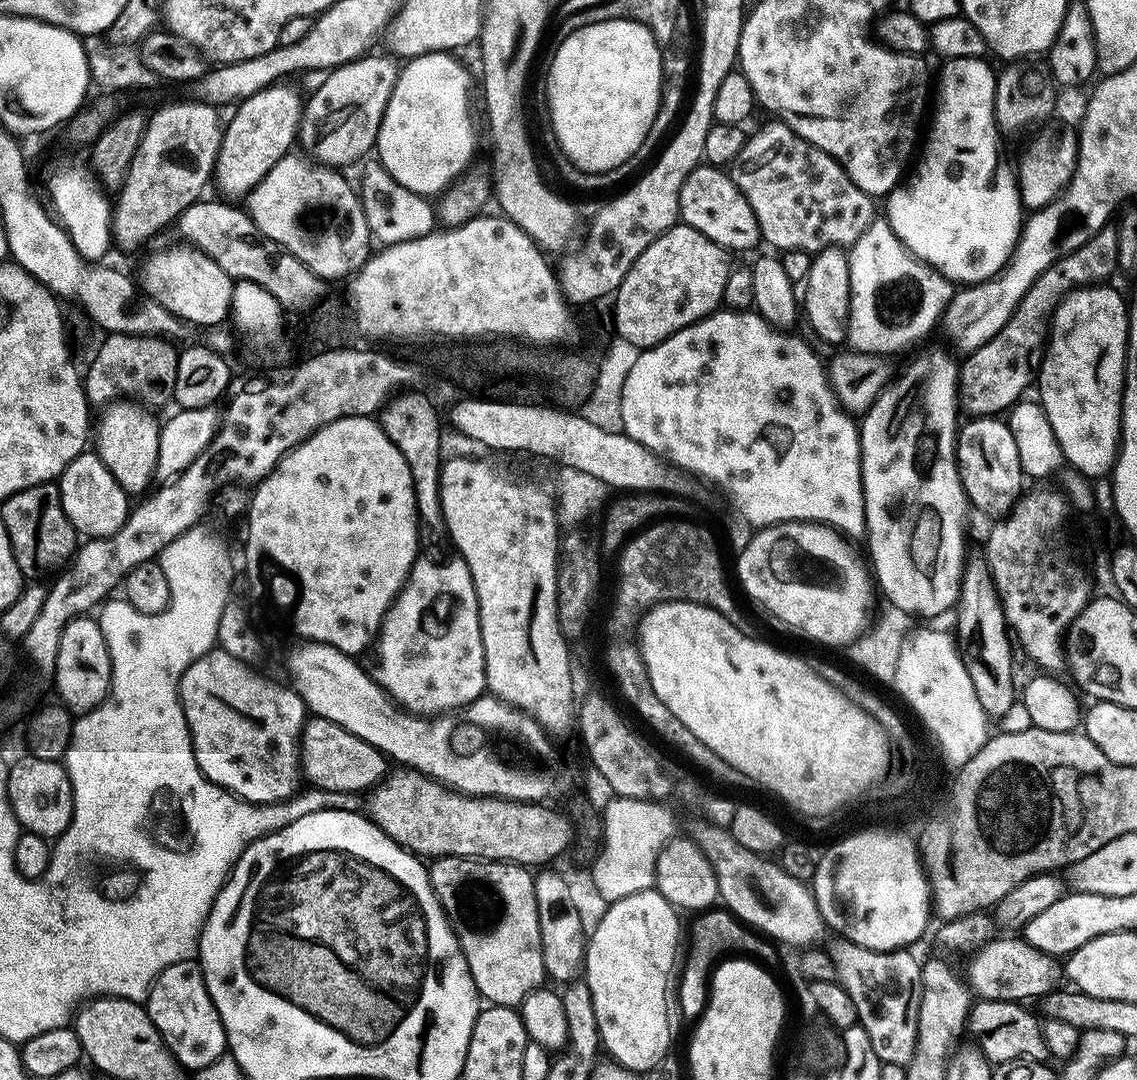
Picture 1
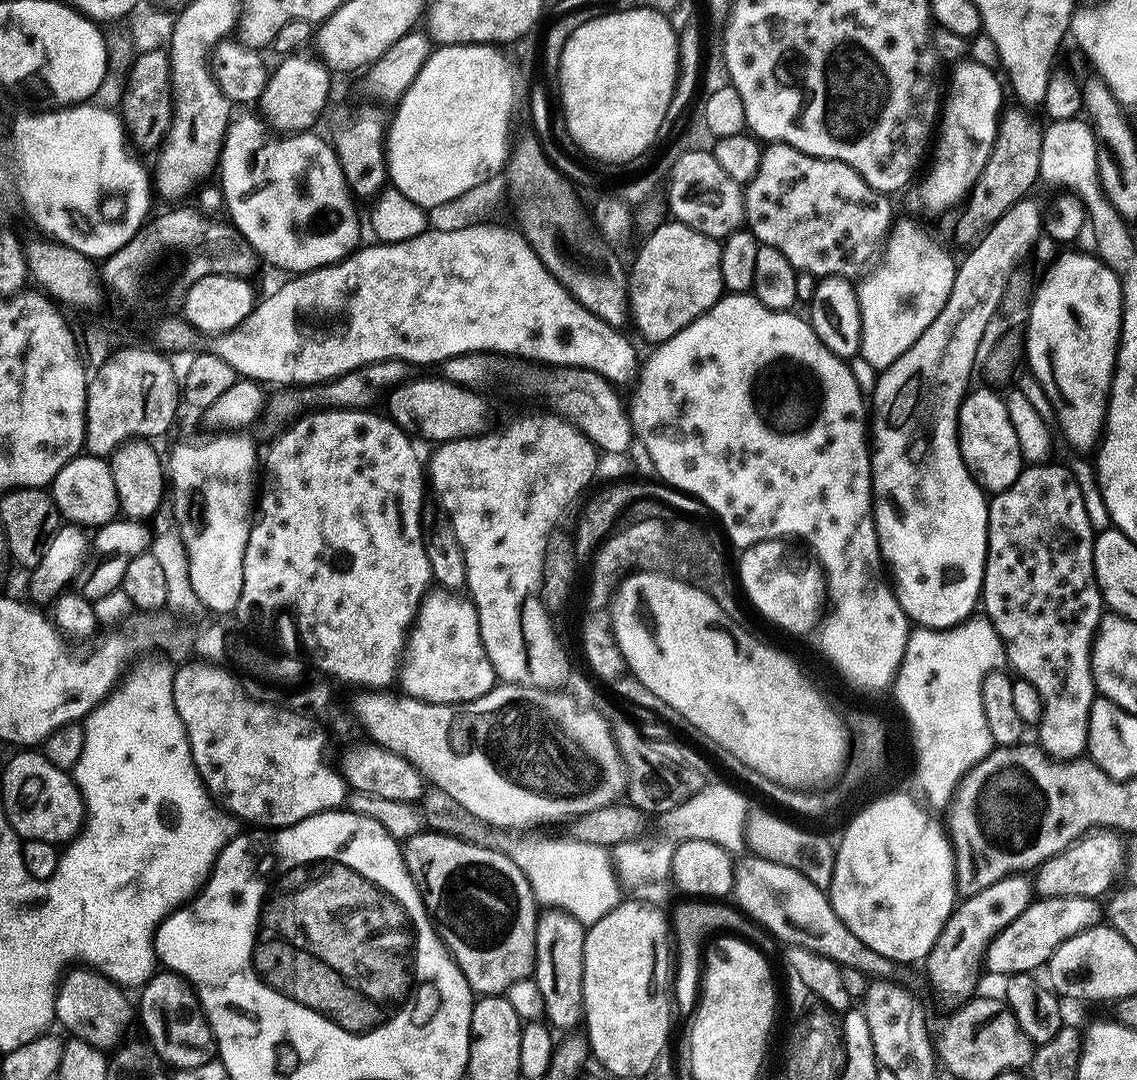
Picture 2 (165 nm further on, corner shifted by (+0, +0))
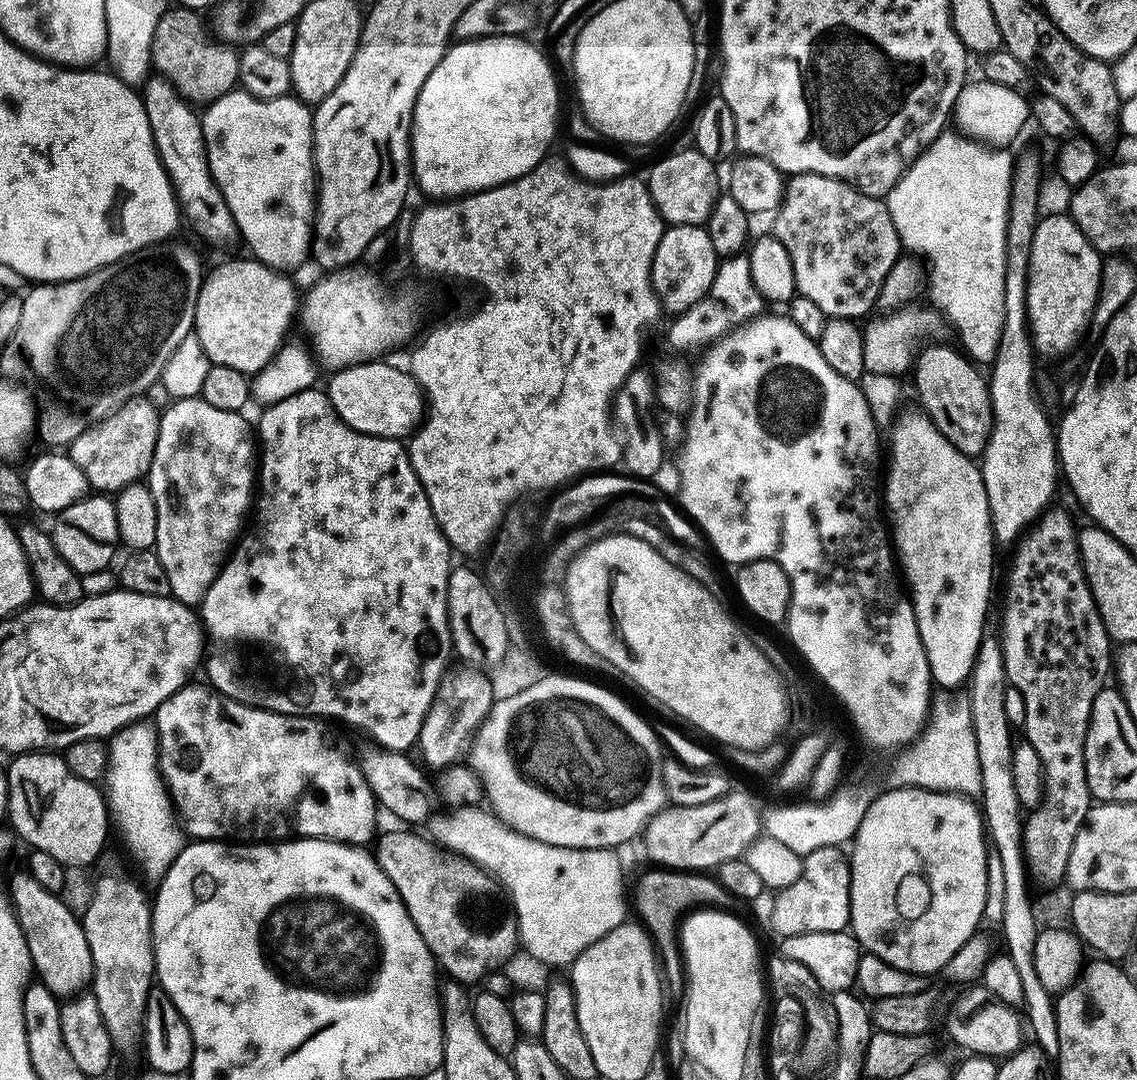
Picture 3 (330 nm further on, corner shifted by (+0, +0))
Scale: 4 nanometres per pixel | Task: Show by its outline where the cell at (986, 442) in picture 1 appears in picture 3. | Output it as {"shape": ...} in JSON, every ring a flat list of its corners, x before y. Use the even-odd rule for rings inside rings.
{"shape":[[928,348,917,355,914,361,916,372,916,388,920,391,924,402,923,409,936,423,938,429,962,455,969,458,983,457,984,450,991,438,993,428,991,394,989,381,980,377,981,369,963,351,955,352,952,348]]}

